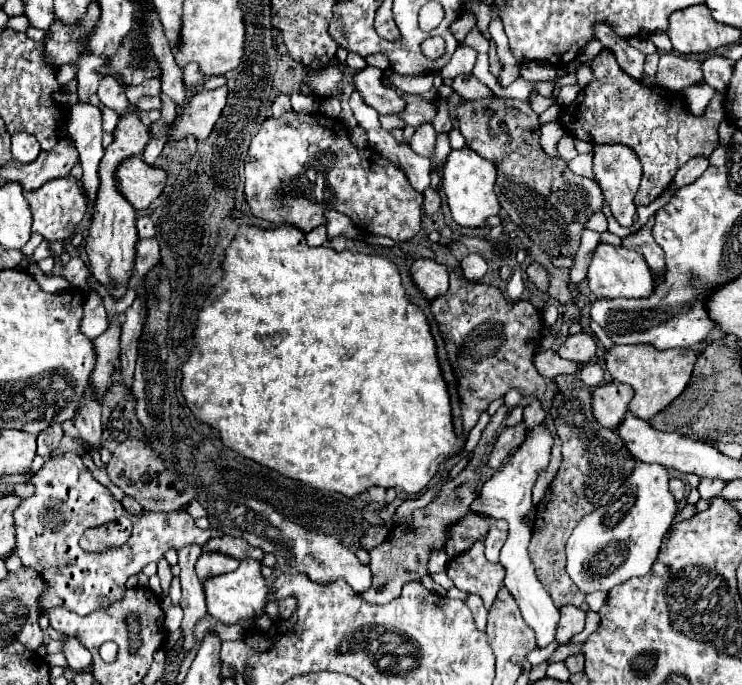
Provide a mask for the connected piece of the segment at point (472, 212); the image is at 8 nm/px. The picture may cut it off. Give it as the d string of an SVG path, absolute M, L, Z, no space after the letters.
M462 148L462 150L452 150L448 154L448 160L442 170L442 190L446 194L446 202L456 224L476 228L482 226L488 216L496 216L500 212L498 196L494 192L494 178L496 170L492 162L478 156L474 150Z

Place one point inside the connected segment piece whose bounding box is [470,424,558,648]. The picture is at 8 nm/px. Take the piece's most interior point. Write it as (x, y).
(507, 495)

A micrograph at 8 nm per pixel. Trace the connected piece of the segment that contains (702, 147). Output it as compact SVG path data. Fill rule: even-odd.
M604 50L592 60L592 72L594 78L590 86L582 88L574 102L561 108L559 121L562 128L578 140L592 144L624 144L636 152L642 162L642 182L634 198L636 206L656 200L668 190L682 164L694 156L710 156L718 146L718 126L724 120L720 92L712 96L705 110L707 116L694 116L680 92L660 86L642 86L628 74L622 74L610 50Z

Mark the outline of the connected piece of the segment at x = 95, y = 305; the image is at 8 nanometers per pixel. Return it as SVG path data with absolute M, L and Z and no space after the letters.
M90 292L84 302L84 316L80 322L80 330L86 338L96 340L106 328L108 328L108 316L106 316L106 310L100 302L100 296Z

